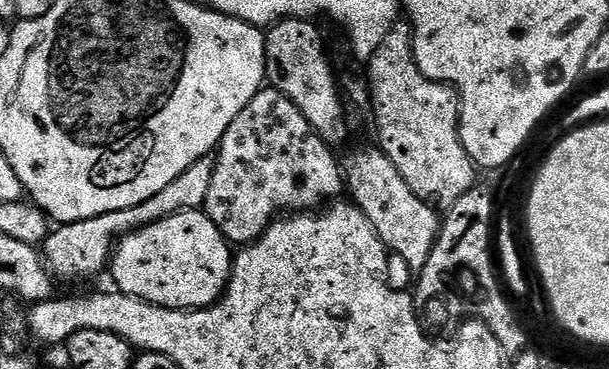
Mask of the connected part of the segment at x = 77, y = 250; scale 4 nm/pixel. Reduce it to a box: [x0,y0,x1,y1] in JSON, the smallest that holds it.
[42,157,215,280]

